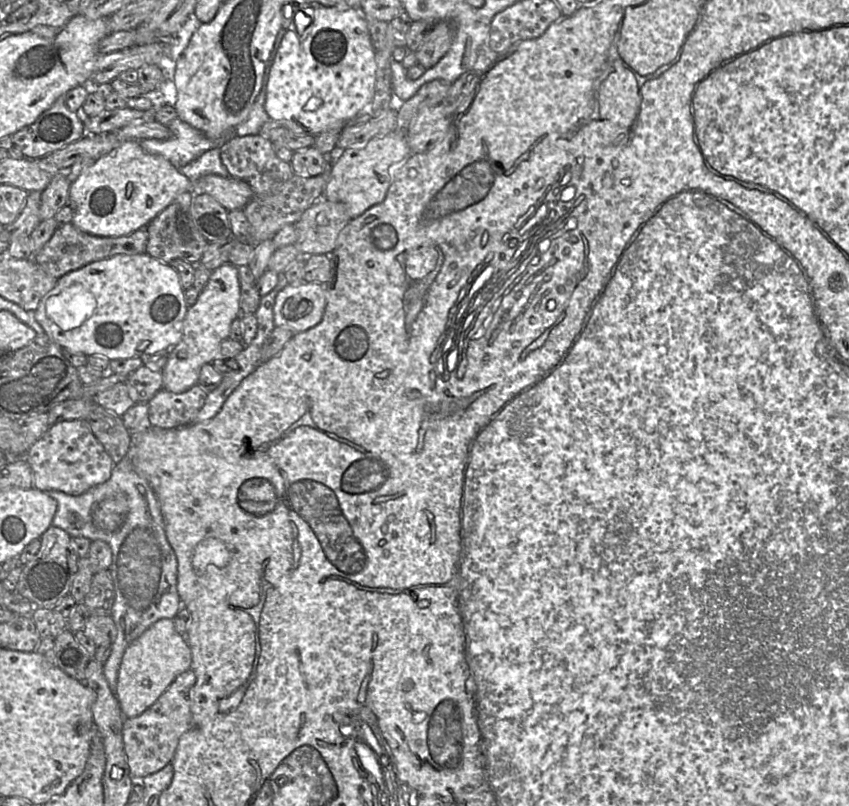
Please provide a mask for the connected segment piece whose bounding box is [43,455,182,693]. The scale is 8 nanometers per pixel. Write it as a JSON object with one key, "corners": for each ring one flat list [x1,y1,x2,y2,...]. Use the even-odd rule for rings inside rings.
{"corners":[[126,455,114,464,107,481,79,495,57,490,43,492,57,501,53,526,63,529,71,538,85,537,90,541,100,539,110,545,112,562,109,570,114,586,111,616,117,635,112,643,111,654,104,663,103,672,110,689,115,693,120,664,127,647,156,621,163,618,173,619,182,607,177,592,177,559,165,534,159,501,148,481,136,472],[116,494,125,494,127,497,126,519,115,531,102,530,92,521,92,507]]}

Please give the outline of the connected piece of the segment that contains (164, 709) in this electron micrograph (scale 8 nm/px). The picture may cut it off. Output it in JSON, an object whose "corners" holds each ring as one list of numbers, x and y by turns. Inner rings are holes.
{"corners":[[192,669,183,672,143,713,125,718,122,738,132,778,144,778,171,763,180,737,192,727,190,691,195,682,196,676]]}

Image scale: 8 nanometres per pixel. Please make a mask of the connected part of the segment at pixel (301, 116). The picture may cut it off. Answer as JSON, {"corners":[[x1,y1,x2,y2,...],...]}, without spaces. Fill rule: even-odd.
{"corners":[[314,5,313,9,314,13,311,18,311,23,306,27,303,25,303,33,301,36,291,30,286,30,285,32,270,68,264,107,271,120,287,125,296,133,308,133,313,136,317,136,333,128,343,129,348,121,355,119,366,110,372,102,375,94,377,65,367,21,360,8,341,9,337,7]]}

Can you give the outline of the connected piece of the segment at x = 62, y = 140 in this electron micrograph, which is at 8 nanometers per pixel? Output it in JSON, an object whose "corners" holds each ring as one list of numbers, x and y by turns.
{"corners":[[64,95,41,113,30,125,12,135,13,144,17,145,26,158,41,158,58,149,81,139,86,134,80,111,73,112,65,104]]}

